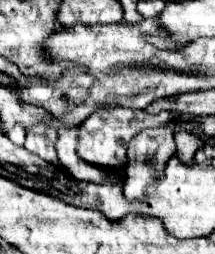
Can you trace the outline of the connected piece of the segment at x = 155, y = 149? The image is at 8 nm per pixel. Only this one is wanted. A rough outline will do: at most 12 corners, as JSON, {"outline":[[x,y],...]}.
{"outline":[[174,127],[130,141],[124,197],[140,201],[174,155]]}

